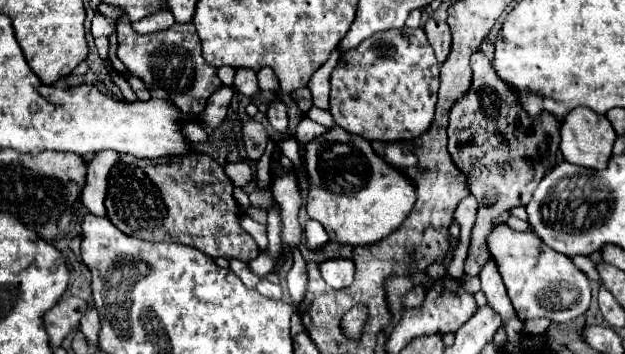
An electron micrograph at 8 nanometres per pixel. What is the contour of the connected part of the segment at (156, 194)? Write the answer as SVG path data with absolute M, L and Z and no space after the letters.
M205 153L167 161L121 155L119 163L111 169L105 207L107 219L115 227L143 241L181 243L209 257L239 259L245 263L261 253L255 239L239 225L231 179L225 175L223 165Z

